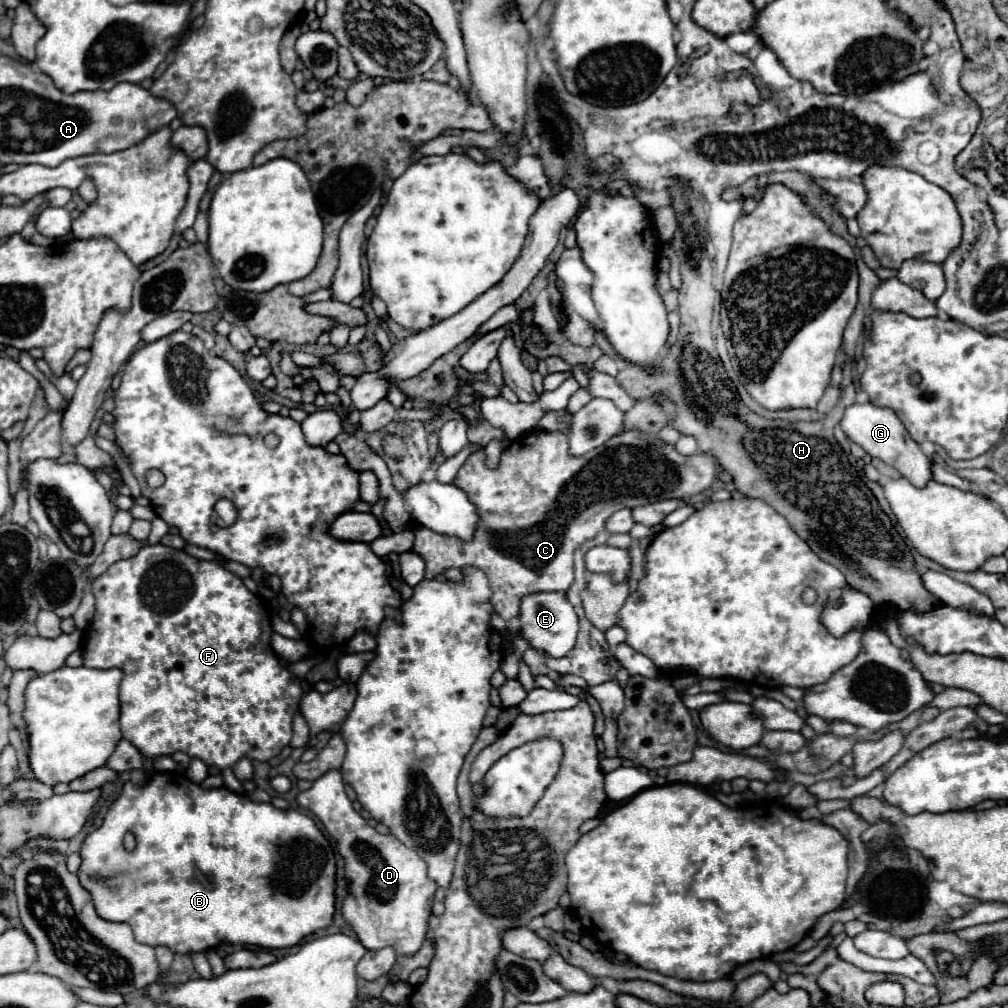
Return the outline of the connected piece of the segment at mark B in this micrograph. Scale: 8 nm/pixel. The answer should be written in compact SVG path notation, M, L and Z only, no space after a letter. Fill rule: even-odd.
M156 772L146 780L144 786L136 786L128 780L120 796L108 806L102 826L84 838L80 856L82 856L82 864L76 876L80 880L80 886L92 896L98 918L106 922L130 924L134 930L134 938L140 944L168 946L172 952L178 952L178 954L192 954L192 952L206 954L208 950L220 944L240 944L240 946L252 944L252 946L262 946L262 948L288 948L288 946L296 946L304 936L312 934L314 930L328 928L332 924L334 902L336 902L336 896L334 896L336 860L334 860L334 852L328 840L322 836L322 832L318 830L312 818L304 816L298 810L280 810L266 802L254 802L248 796L228 790L226 786L202 788L200 784L194 784L192 780L188 780L186 776L178 772ZM128 832L132 832L136 838L136 848L132 852L124 848L124 836Z

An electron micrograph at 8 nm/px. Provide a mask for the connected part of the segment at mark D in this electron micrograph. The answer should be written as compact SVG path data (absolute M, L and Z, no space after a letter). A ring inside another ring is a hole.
M340 770L336 774L322 774L312 786L296 796L300 808L310 810L336 842L338 852L346 858L348 894L342 902L342 916L354 930L356 938L368 950L392 946L396 954L414 954L420 950L436 882L428 876L426 862L392 834L378 834L352 806L344 792Z

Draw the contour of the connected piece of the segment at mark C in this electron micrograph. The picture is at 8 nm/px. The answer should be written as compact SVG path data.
M536 430L528 436L512 440L510 446L502 450L500 462L496 468L488 468L484 462L484 448L472 452L462 468L458 470L452 484L464 490L470 502L480 514L480 522L474 530L472 540L464 542L456 536L442 536L434 530L428 530L420 524L412 526L414 546L412 550L426 562L426 578L438 576L444 568L456 568L464 564L480 566L490 580L494 598L492 604L496 612L504 618L516 618L520 612L520 598L524 594L534 594L540 590L566 592L574 580L574 550L584 544L588 538L594 538L602 528L606 518L620 508L636 508L652 504L666 498L686 500L694 494L704 492L720 470L708 454L680 456L674 446L664 444L656 434L644 432L622 432L616 438L610 438L606 446L594 448L580 458L572 458L566 452L566 434L564 432L546 432Z

